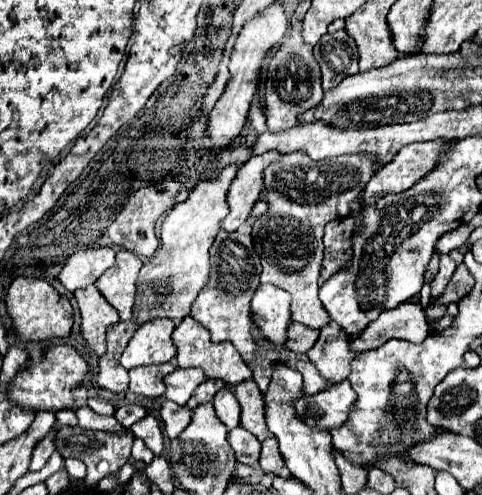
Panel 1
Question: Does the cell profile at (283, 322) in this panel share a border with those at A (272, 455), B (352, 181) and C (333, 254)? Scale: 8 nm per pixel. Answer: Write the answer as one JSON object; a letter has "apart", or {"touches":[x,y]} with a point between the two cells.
{"A":"apart","B":{"touches":[284,290]},"C":"apart"}

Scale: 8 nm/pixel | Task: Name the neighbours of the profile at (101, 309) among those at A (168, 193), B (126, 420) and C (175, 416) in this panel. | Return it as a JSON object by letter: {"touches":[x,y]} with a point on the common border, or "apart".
{"A":"apart","B":"apart","C":"apart"}

